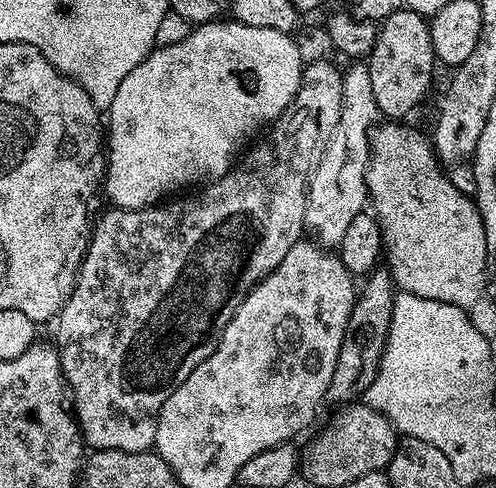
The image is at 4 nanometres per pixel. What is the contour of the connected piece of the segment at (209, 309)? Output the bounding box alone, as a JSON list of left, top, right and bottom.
[58,59,344,453]

